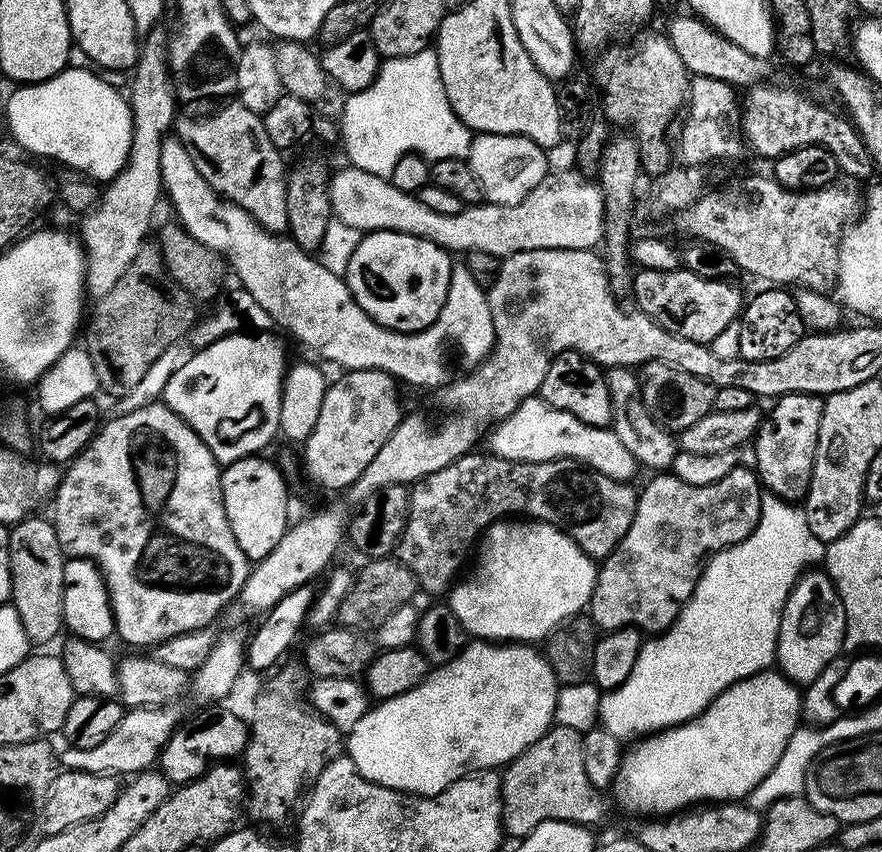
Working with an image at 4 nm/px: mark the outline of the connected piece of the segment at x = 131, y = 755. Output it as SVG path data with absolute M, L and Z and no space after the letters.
M175 703L166 704L159 708L134 708L125 711L124 717L106 734L98 746L90 750L82 750L71 746L62 752L62 764L65 769L74 772L106 772L109 774L135 774L147 772L157 763L164 743L172 737L172 731L181 723L182 715L176 709Z

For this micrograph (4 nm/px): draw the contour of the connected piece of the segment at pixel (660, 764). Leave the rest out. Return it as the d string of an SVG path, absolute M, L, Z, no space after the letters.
M765 670L755 672L750 678L742 678L738 682L734 682L734 686L730 686L722 694L718 694L718 698L714 698L714 702L710 702L710 706L706 711L701 712L693 720L689 720L686 724L678 724L675 728L665 728L662 732L645 735L632 749L625 751L620 757L620 769L615 780L612 781L610 789L611 795L616 795L618 803L622 804L628 810L636 810L646 814L645 816L665 816L683 812L693 806L703 805L705 802L740 802L747 798L754 790L754 786L758 786L758 782L762 782L762 778L766 778L766 774L770 774L770 770L774 770L774 766L778 766L778 758L782 758L782 750L786 750L786 746L790 742L790 738L796 733L796 729L802 720L802 692L797 685L793 684L783 672L779 670Z

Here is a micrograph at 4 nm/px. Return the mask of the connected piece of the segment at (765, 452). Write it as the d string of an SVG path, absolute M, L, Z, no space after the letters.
M786 394L761 419L756 429L756 464L754 471L767 491L787 502L800 502L812 481L818 446L818 426L822 426L824 397L814 394Z

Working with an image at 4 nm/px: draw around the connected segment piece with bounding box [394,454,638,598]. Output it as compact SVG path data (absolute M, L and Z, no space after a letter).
M491 454L476 455L460 456L450 462L450 466L416 481L411 485L408 494L410 510L400 541L396 543L394 556L406 566L406 570L410 570L410 574L414 574L417 585L423 591L425 588L426 591L433 592L436 598L443 597L457 583L461 575L460 567L463 566L468 551L471 548L473 551L477 541L497 520L517 516L531 518L541 524L552 524L558 531L566 533L587 556L597 562L604 561L614 550L614 546L622 542L626 530L630 530L630 522L634 522L638 492L635 487L631 488L631 483L606 478L606 474L576 460L526 462L507 460Z

